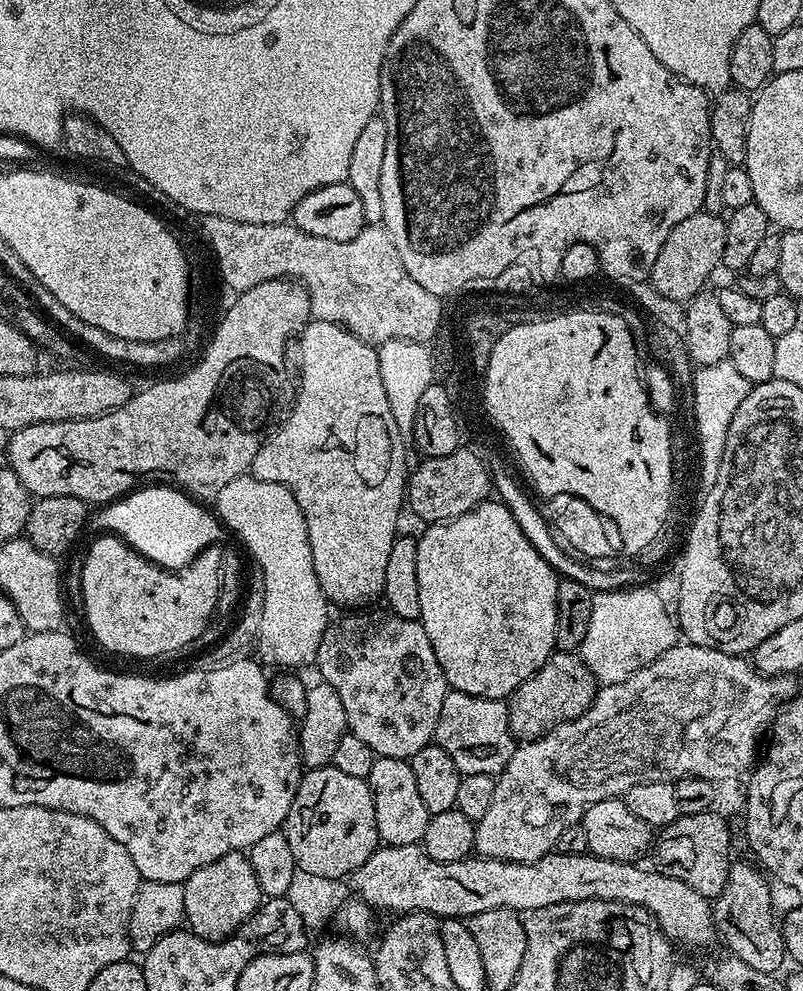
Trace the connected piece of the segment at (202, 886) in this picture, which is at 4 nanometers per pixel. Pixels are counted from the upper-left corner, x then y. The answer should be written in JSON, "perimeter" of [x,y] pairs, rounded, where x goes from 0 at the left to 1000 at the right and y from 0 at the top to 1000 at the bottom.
{"perimeter":[[[288,860],[271,866],[271,870],[242,878],[228,893],[229,928],[238,940],[254,949],[279,949],[290,945],[326,911],[321,886],[316,886],[316,878],[304,860]]]}

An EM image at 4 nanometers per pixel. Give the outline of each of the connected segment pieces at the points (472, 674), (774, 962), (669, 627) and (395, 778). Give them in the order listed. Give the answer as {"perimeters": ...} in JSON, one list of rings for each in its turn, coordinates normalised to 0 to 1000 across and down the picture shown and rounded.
{"perimeters":[[[[609,503],[603,508],[590,511],[580,519],[575,519],[564,525],[557,525],[549,529],[535,529],[528,534],[528,538],[519,544],[521,551],[521,604],[526,616],[522,628],[531,636],[531,644],[535,644],[535,652],[540,652],[540,664],[545,664],[545,672],[550,672],[550,680],[558,685],[559,695],[569,698],[579,698],[595,704],[610,704],[611,706],[628,706],[636,702],[640,695],[650,692],[655,684],[660,684],[692,657],[692,617],[695,616],[695,591],[697,585],[695,578],[690,576],[660,551],[660,543],[650,539],[645,527],[640,527],[640,519],[621,504]]],[[[913,871],[899,902],[887,912],[887,926],[892,930],[895,948],[907,952],[905,960],[910,964],[924,967],[924,971],[929,971],[929,975],[939,975],[939,979],[966,983],[979,973],[976,945],[971,940],[969,920],[966,924],[961,917],[958,885],[940,871],[936,872]]],[[[745,597],[738,600],[735,616],[735,632],[730,636],[730,644],[725,648],[720,661],[730,668],[730,672],[740,680],[743,691],[751,692],[775,688],[785,684],[795,676],[813,670],[829,656],[834,656],[844,648],[844,631],[832,627],[827,615],[817,601],[807,597]]],[[[469,763],[457,785],[466,805],[466,829],[471,829],[473,852],[478,854],[511,854],[523,852],[534,829],[533,818],[521,802],[516,777],[508,767]]]]}

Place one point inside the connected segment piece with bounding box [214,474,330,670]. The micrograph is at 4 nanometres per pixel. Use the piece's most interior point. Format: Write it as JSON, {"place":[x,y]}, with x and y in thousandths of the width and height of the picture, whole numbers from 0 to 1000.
{"place":[329,520]}

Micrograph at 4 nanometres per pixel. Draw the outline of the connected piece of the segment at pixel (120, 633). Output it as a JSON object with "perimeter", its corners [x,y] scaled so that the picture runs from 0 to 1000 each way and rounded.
{"perimeter":[[[125,539],[111,551],[100,577],[105,618],[121,648],[154,662],[204,662],[239,652],[274,609],[274,555],[255,553],[230,573],[210,575],[174,560],[148,541]]]}

